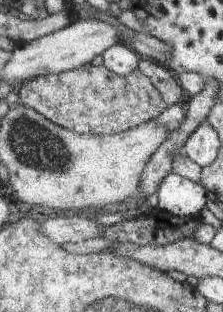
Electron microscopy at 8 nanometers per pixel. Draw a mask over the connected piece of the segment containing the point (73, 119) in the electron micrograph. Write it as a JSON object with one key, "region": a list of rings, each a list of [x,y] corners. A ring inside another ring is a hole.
{"region":[[[86,64],[82,68],[58,75],[46,75],[28,81],[18,89],[19,102],[26,107],[34,108],[39,114],[45,115],[51,122],[78,132],[79,134],[108,135],[119,134],[131,128],[156,119],[163,110],[169,107],[154,86],[152,80],[139,69],[128,76],[120,76],[110,71],[105,65]]]}

